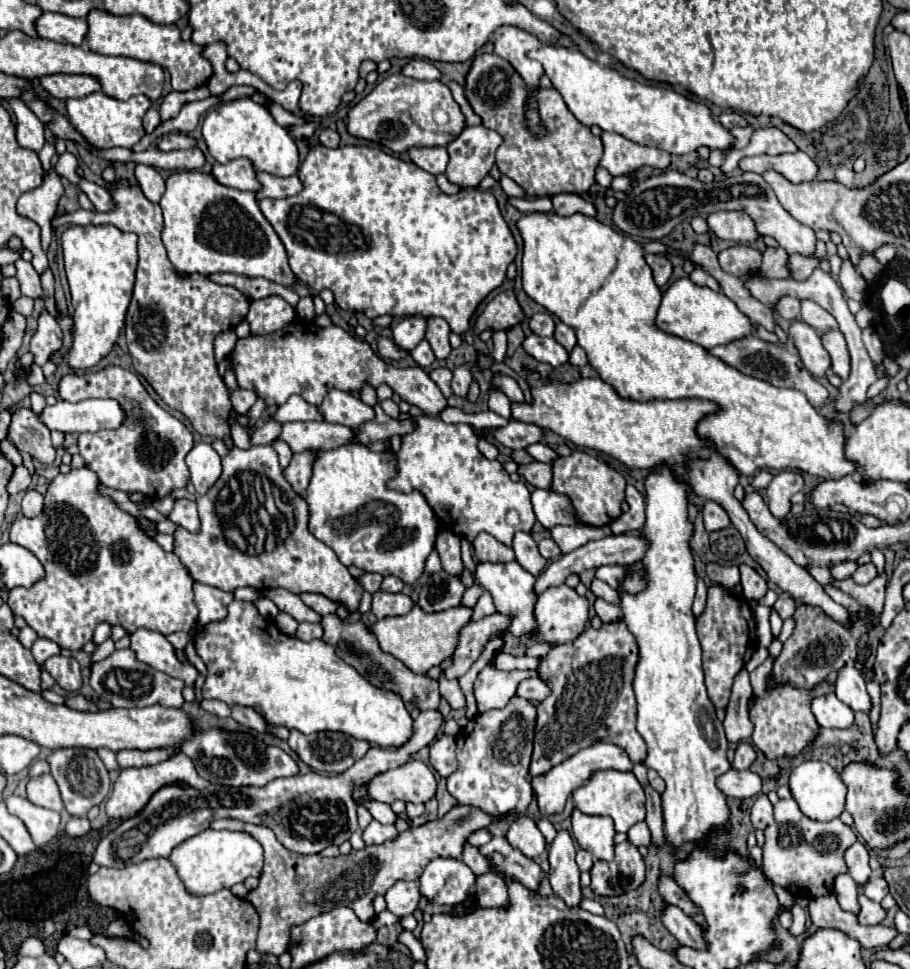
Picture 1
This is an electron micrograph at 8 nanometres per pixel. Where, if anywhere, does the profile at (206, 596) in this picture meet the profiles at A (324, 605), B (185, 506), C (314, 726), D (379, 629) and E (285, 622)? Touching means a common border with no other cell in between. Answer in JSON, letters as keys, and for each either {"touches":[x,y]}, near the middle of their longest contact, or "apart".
{"A":"apart","B":"apart","C":{"touches":[220,618]},"D":"apart","E":"apart"}

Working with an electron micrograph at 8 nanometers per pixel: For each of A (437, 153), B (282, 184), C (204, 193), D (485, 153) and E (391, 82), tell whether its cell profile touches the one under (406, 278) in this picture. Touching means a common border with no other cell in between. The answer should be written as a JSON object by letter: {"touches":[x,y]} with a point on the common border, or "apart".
{"A":{"touches":[422,168]},"B":{"touches":[287,196]},"C":{"touches":[279,240]},"D":{"touches":[469,187]},"E":{"touches":[386,150]}}

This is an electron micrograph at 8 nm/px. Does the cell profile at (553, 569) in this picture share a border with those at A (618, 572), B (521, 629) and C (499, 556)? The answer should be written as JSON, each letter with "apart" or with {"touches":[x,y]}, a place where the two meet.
{"A":{"touches":[612,564]},"B":{"touches":[533,587]},"C":"apart"}

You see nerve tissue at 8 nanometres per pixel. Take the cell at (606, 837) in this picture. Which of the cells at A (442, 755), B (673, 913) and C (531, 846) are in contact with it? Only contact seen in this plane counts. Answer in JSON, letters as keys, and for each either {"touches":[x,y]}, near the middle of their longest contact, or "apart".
{"A":"apart","B":"apart","C":"apart"}

